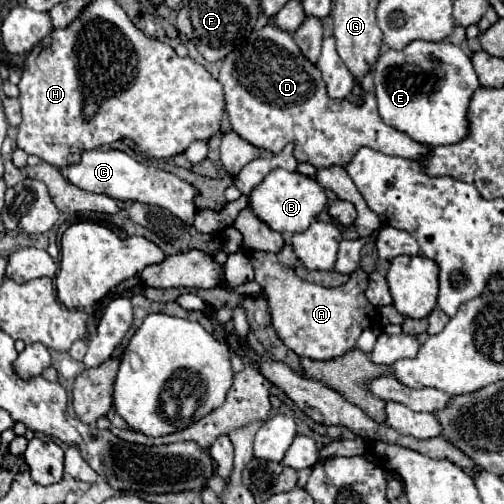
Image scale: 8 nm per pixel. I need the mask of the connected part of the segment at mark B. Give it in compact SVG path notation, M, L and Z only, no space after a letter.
M284 169L270 171L248 195L248 207L252 213L264 221L270 229L278 233L300 233L310 227L316 215L326 207L326 193L316 179L300 173L290 173Z

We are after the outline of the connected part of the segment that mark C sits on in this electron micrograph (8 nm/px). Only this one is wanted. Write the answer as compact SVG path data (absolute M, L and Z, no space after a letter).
M100 149L84 151L80 155L78 163L62 167L60 173L72 185L76 185L84 191L104 193L104 195L118 199L118 201L138 201L138 203L146 203L146 205L158 205L158 207L168 209L172 215L180 217L184 223L194 221L196 189L192 185L188 185L186 181L182 181L180 177L176 177L172 173L144 165L122 151L114 151L114 149L110 149L110 151L100 151Z

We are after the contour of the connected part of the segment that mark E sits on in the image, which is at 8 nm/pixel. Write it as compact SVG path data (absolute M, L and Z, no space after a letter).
M412 41L402 51L386 49L380 53L376 67L374 67L374 85L376 85L376 99L380 117L396 127L398 131L406 131L418 143L428 147L440 145L454 145L468 137L468 107L474 91L480 87L478 75L474 73L470 57L450 41L428 43L428 41Z

